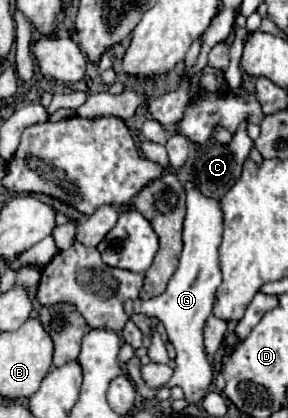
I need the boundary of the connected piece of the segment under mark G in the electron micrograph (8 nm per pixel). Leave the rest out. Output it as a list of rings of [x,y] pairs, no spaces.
[[[195,182],[185,184],[187,192],[187,216],[183,226],[183,252],[179,258],[179,268],[167,284],[167,290],[151,300],[135,300],[135,312],[145,312],[147,316],[157,316],[169,340],[177,352],[177,366],[173,378],[167,382],[167,388],[179,386],[187,388],[187,400],[199,402],[213,382],[213,368],[205,354],[203,344],[203,326],[205,320],[213,312],[215,290],[221,284],[221,270],[219,270],[219,244],[223,234],[223,210],[219,200],[207,198],[197,190]]]

